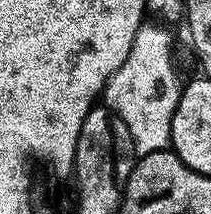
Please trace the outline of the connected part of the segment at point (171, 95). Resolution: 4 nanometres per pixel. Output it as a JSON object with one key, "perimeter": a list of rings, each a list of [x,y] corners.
{"perimeter":[[[143,23],[142,29],[136,34],[136,42],[132,42],[132,50],[128,50],[128,58],[124,58],[124,66],[112,74],[104,89],[104,104],[110,111],[115,112],[128,126],[128,134],[134,143],[134,150],[138,156],[147,156],[153,152],[160,152],[171,147],[172,114],[176,114],[176,106],[182,97],[184,80],[178,77],[178,68],[174,65],[174,36],[169,27],[161,23]]]}

